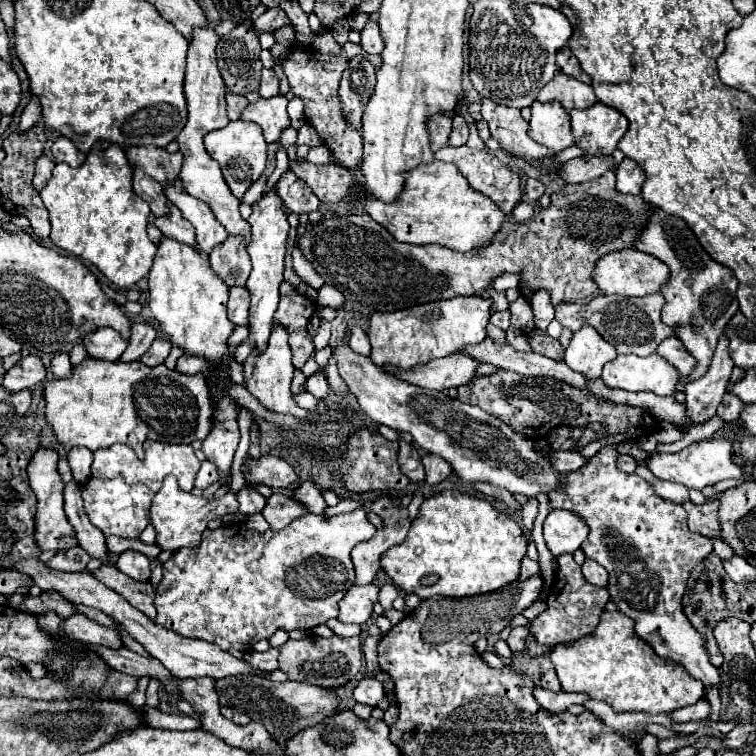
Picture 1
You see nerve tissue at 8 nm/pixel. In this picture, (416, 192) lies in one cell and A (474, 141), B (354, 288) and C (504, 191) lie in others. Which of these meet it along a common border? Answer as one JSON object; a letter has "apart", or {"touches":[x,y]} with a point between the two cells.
{"A":"apart","B":{"touches":[430,243]},"C":{"touches":[472,188]}}

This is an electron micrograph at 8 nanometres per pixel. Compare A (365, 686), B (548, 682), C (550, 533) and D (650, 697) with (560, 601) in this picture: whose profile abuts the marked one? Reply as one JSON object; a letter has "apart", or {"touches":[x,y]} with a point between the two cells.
{"A":"apart","B":"apart","C":{"touches":[564,553]},"D":{"touches":[582,636]}}

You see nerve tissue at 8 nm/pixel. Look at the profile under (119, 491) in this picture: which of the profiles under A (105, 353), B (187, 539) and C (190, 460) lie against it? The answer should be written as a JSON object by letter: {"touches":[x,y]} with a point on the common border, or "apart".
{"A":"apart","B":{"touches":[150,508]},"C":{"touches":[126,481]}}

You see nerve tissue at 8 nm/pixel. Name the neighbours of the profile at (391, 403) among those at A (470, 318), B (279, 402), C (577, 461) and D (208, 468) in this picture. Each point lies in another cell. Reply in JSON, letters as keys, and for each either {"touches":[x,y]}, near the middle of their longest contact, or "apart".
{"A":{"touches":[374,363]},"B":"apart","C":{"touches":[553,466]},"D":"apart"}

